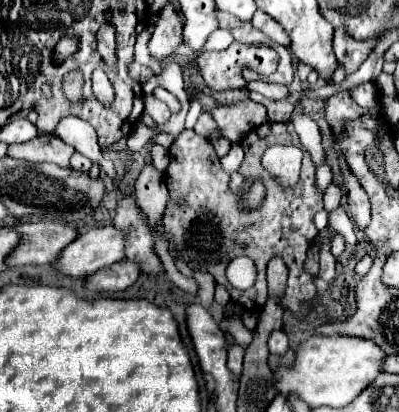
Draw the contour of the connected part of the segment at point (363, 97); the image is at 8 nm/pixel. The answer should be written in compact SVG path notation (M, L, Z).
M363 83L363 85L359 85L359 87L355 87L355 89L351 89L351 95L355 97L355 101L361 105L361 107L367 107L367 109L371 109L371 107L379 107L379 103L377 103L377 89L373 87L373 83Z

